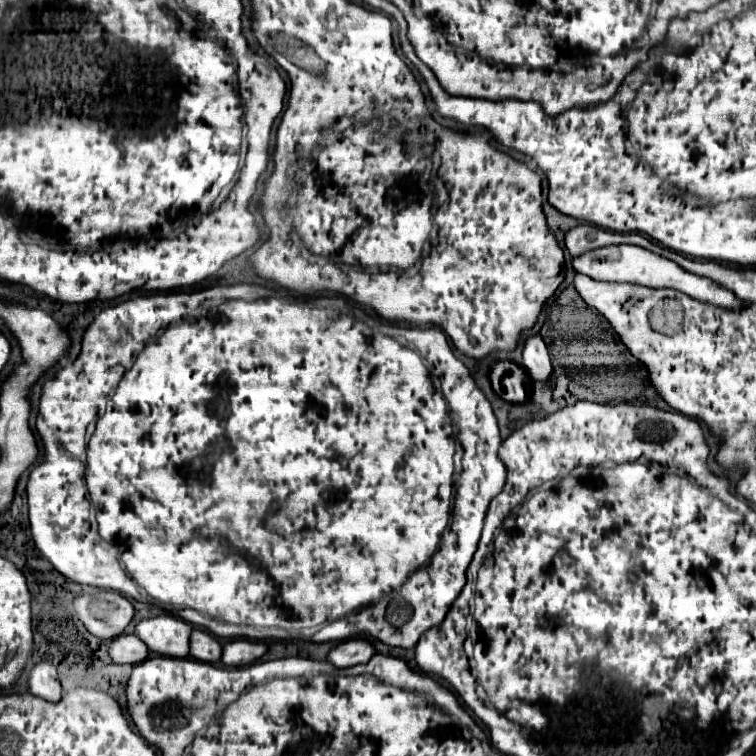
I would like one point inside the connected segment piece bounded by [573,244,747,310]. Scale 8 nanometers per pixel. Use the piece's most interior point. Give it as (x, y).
(632, 264)

